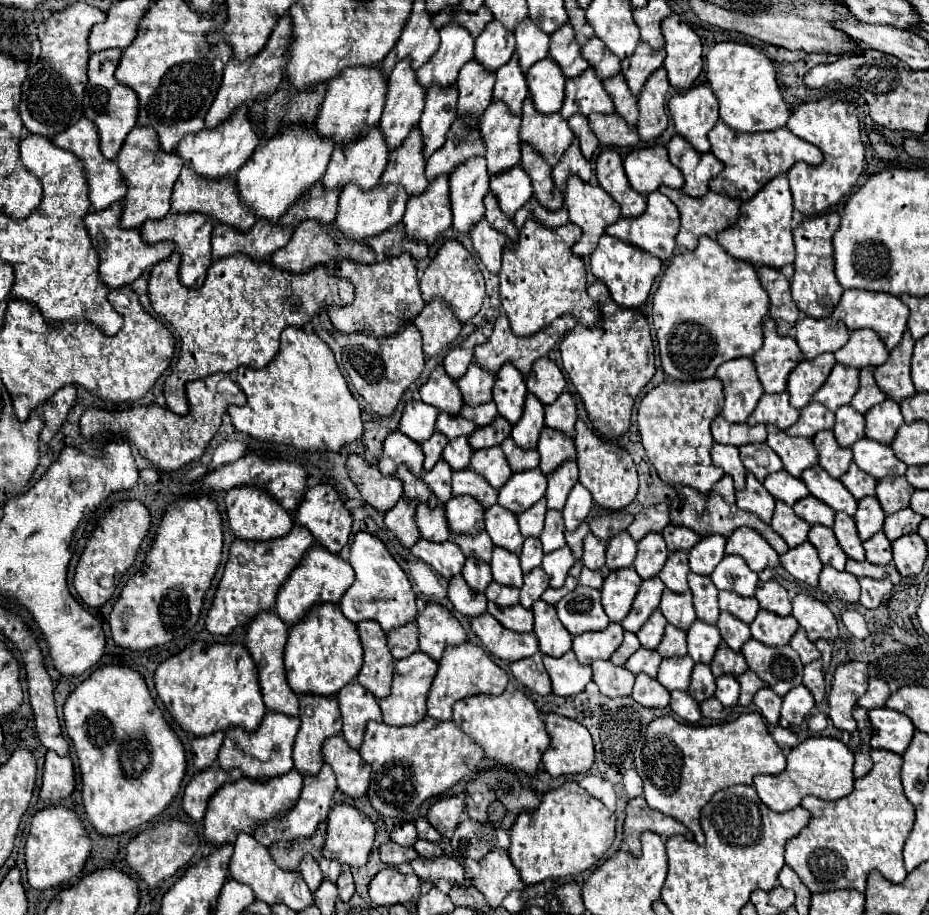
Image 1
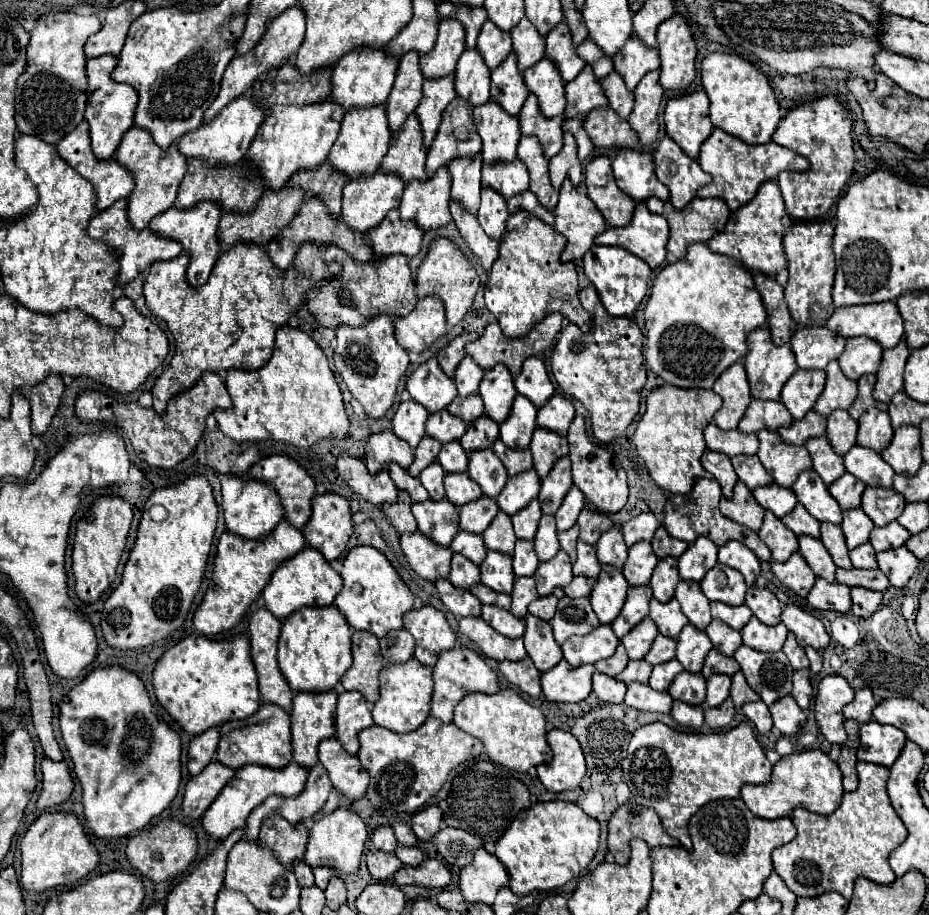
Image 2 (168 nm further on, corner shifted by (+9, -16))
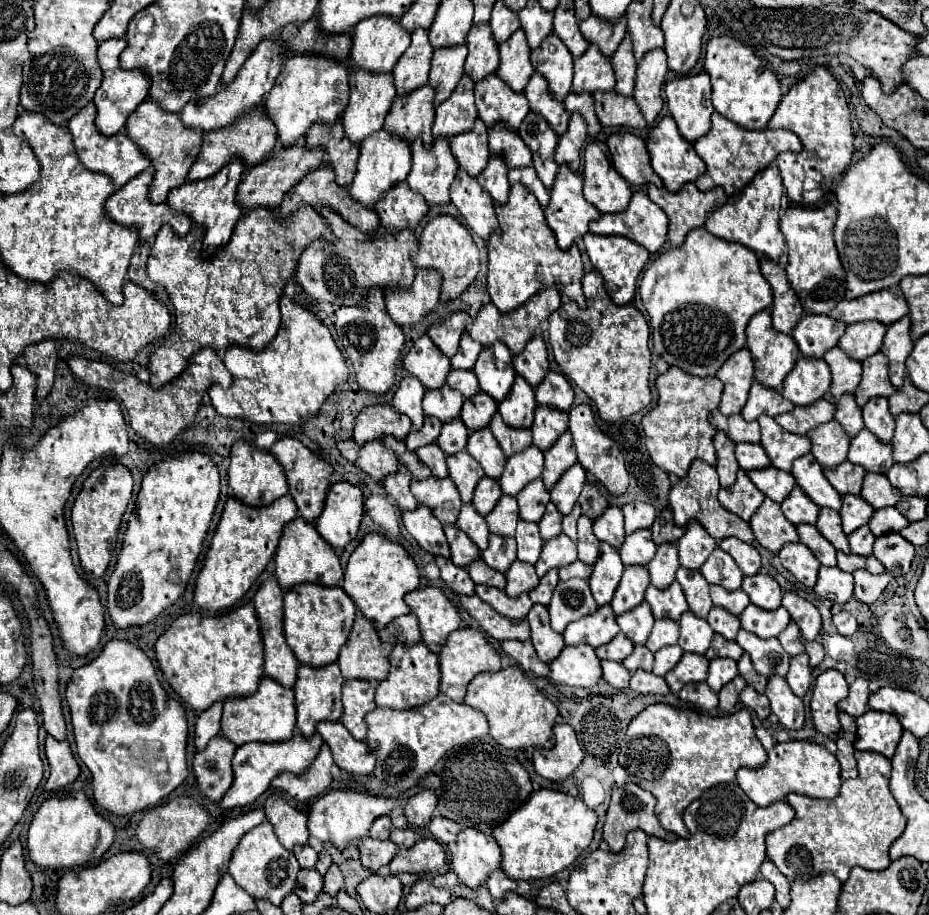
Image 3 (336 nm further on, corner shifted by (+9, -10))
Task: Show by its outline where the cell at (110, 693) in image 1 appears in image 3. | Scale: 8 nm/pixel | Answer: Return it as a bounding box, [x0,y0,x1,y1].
[65,640,187,816]

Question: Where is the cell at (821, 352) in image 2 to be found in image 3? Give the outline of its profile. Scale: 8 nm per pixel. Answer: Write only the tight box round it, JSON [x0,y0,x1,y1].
[793,314,845,358]

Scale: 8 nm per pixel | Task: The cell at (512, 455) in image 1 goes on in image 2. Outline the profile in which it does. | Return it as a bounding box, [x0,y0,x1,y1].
[493,438,533,476]

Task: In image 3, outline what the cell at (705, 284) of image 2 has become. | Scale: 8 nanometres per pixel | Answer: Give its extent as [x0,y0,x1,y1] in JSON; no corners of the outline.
[639,228,773,378]

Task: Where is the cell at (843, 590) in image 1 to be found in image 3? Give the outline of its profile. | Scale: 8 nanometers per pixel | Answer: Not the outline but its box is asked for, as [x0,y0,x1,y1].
[815,568,853,604]

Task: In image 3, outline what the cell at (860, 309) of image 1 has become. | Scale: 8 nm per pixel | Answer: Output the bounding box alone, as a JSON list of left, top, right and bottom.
[829,286,907,326]

